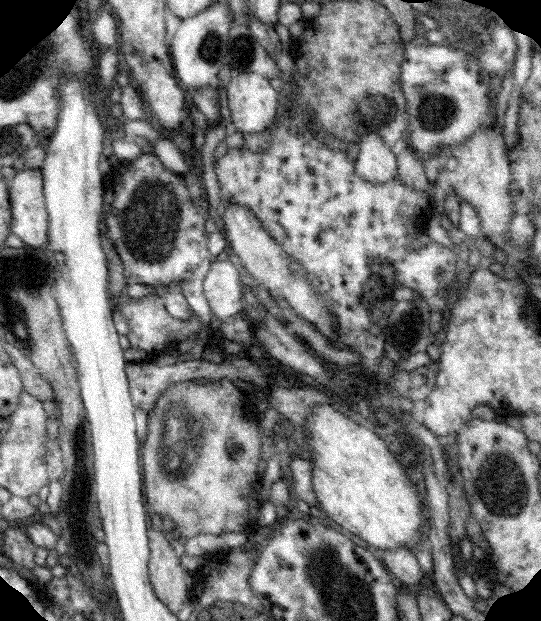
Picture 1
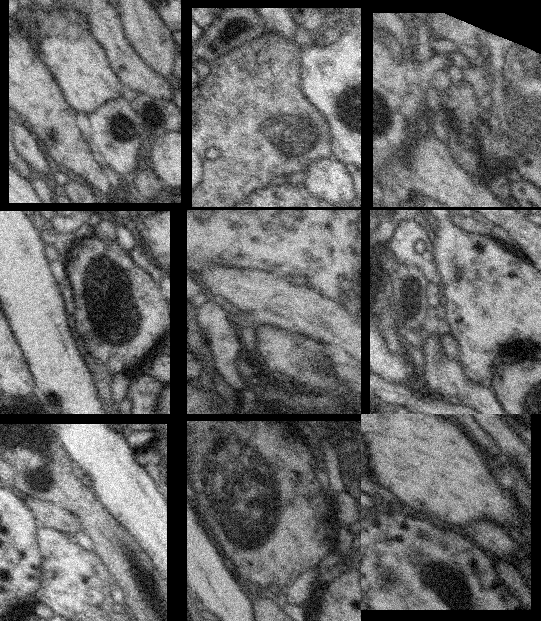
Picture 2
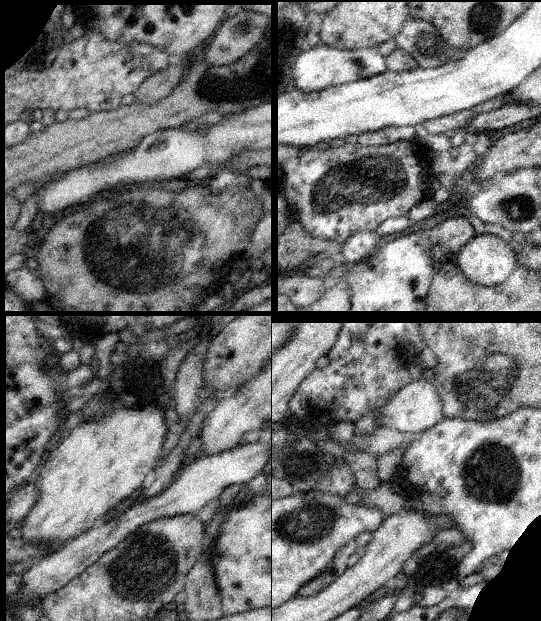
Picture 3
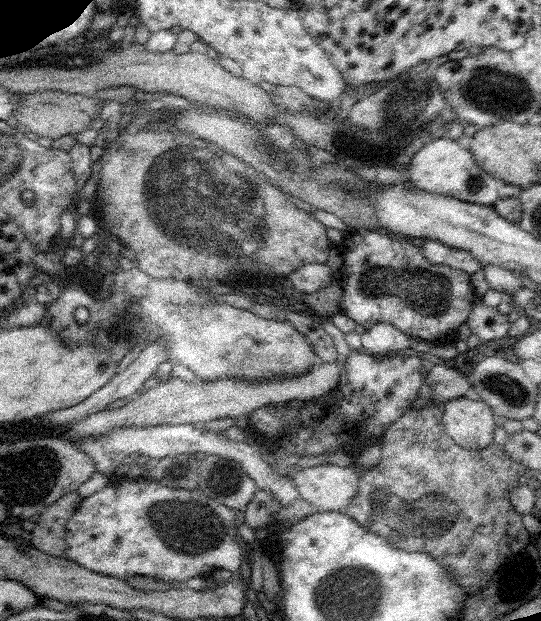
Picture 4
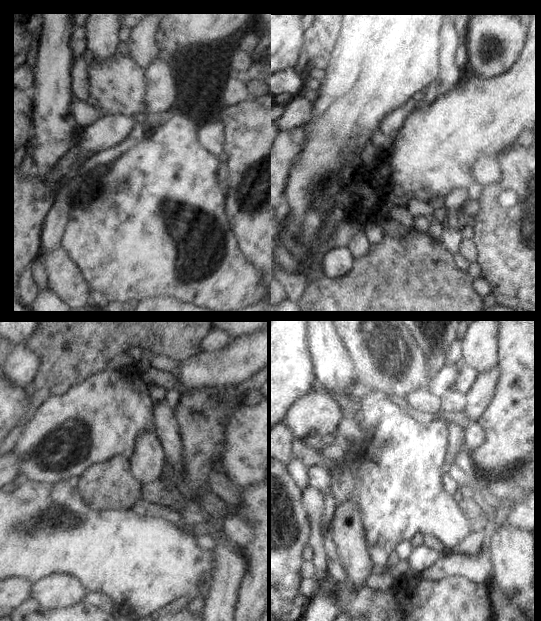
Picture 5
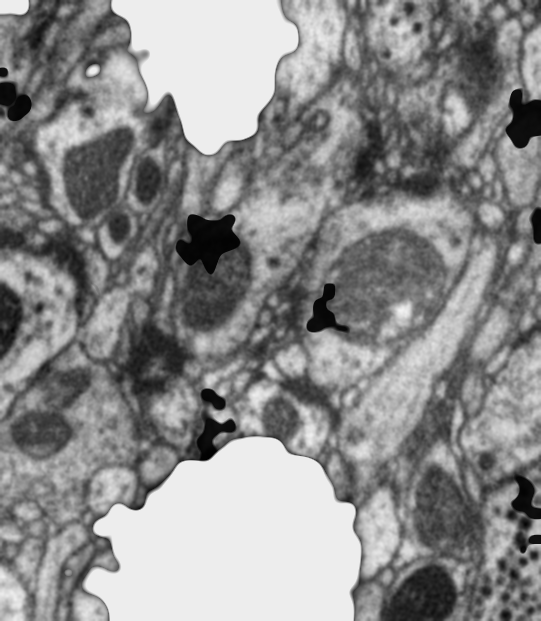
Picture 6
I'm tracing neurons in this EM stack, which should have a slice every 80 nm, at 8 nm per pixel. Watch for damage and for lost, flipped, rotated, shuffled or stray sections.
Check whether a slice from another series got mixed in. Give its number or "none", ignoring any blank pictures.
5

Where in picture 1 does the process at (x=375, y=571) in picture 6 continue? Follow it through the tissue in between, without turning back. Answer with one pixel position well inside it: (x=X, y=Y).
(x=29, y=221)

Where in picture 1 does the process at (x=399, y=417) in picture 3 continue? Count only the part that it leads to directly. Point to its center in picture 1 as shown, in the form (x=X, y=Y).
(x=375, y=164)

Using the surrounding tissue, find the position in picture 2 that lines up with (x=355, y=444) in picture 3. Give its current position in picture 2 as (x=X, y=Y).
(x=377, y=230)

